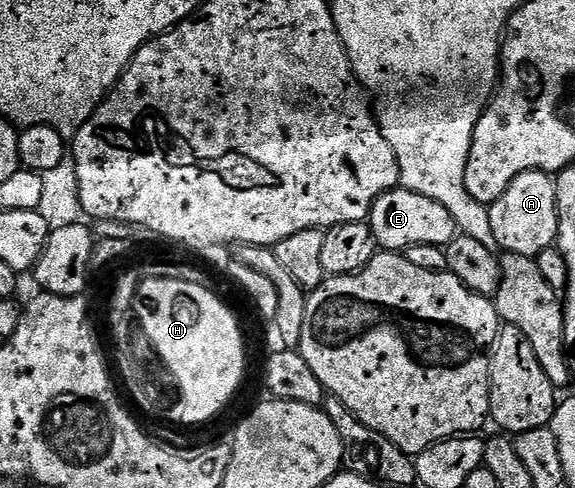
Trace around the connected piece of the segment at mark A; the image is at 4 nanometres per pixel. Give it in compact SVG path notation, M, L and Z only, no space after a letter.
M547 172L518 174L514 182L490 205L490 227L494 229L496 248L523 256L535 257L542 250L553 247L558 234L558 206L554 202L555 179Z

